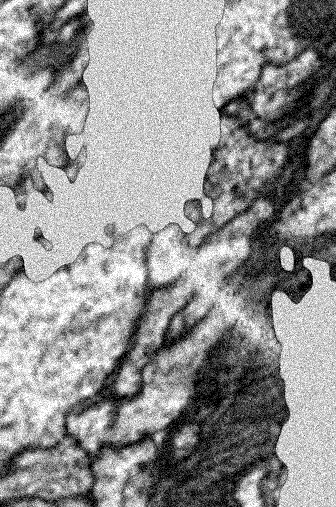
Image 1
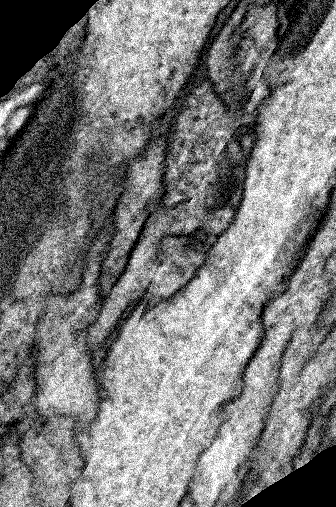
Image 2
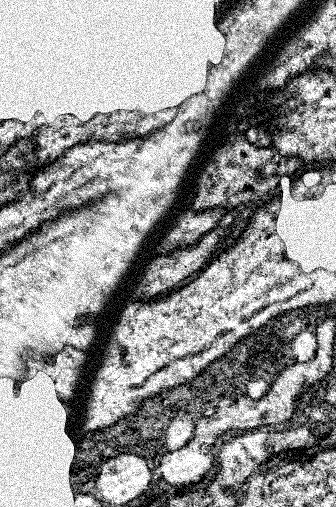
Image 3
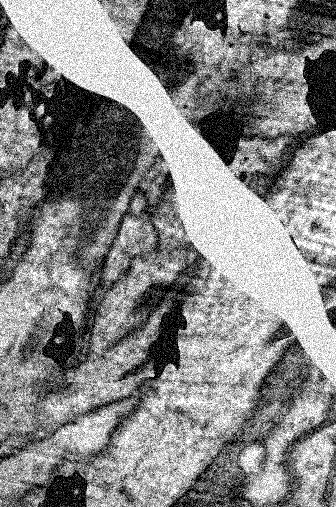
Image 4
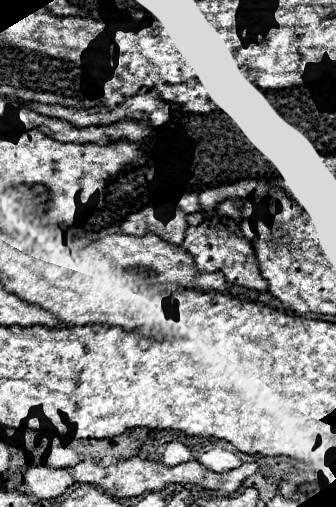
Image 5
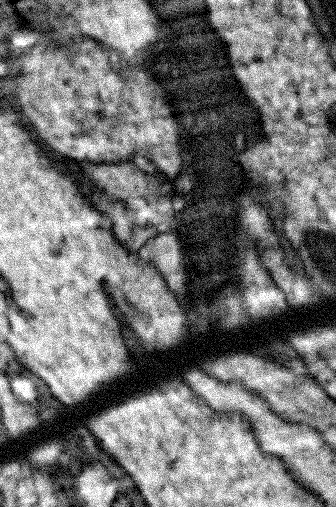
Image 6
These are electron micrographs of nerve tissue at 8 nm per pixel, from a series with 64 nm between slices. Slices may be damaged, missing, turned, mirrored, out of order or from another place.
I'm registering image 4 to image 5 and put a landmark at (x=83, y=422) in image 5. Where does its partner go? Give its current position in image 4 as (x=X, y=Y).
(x=228, y=424)

